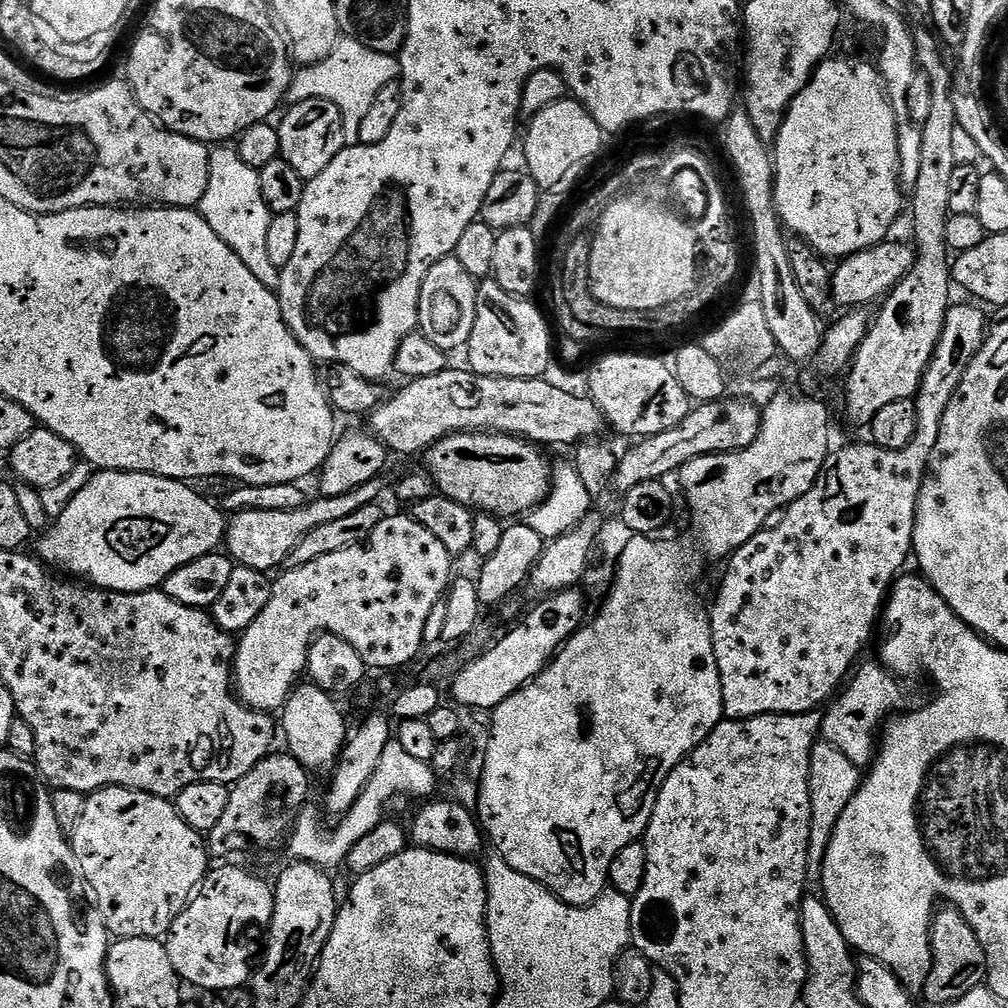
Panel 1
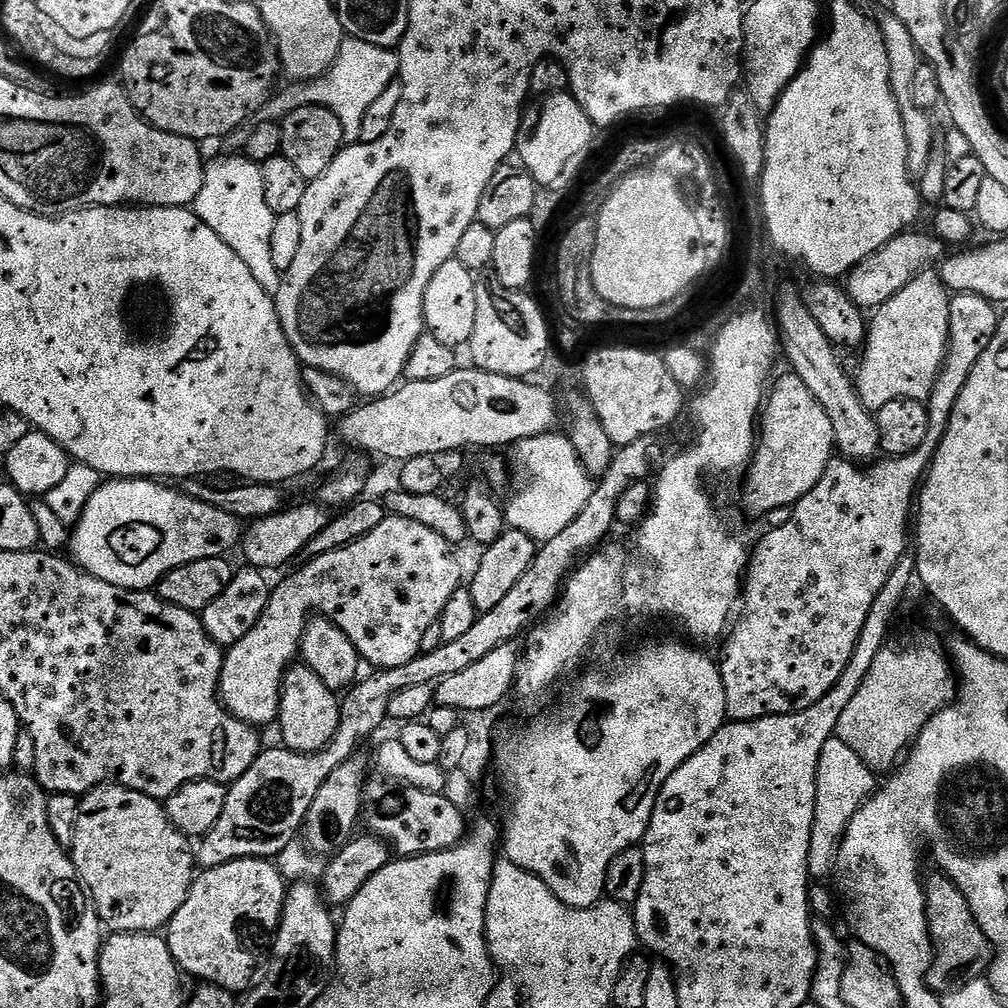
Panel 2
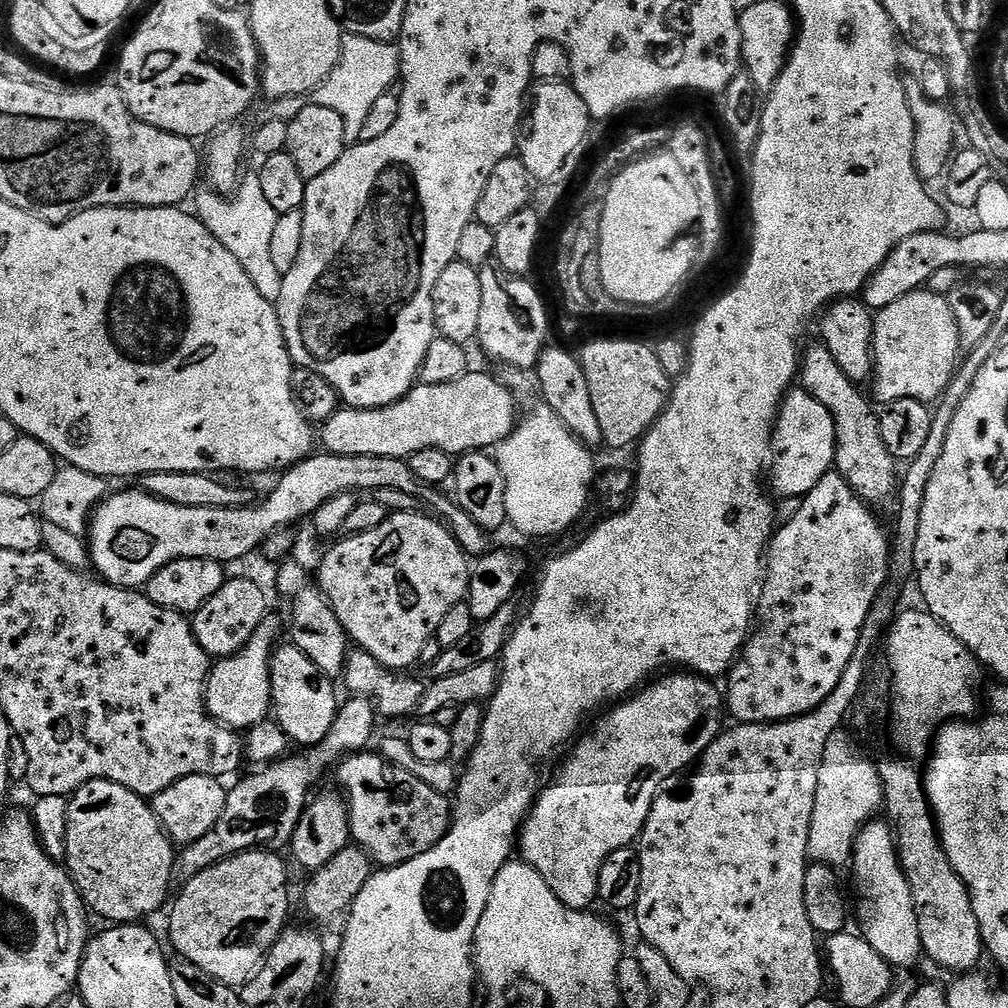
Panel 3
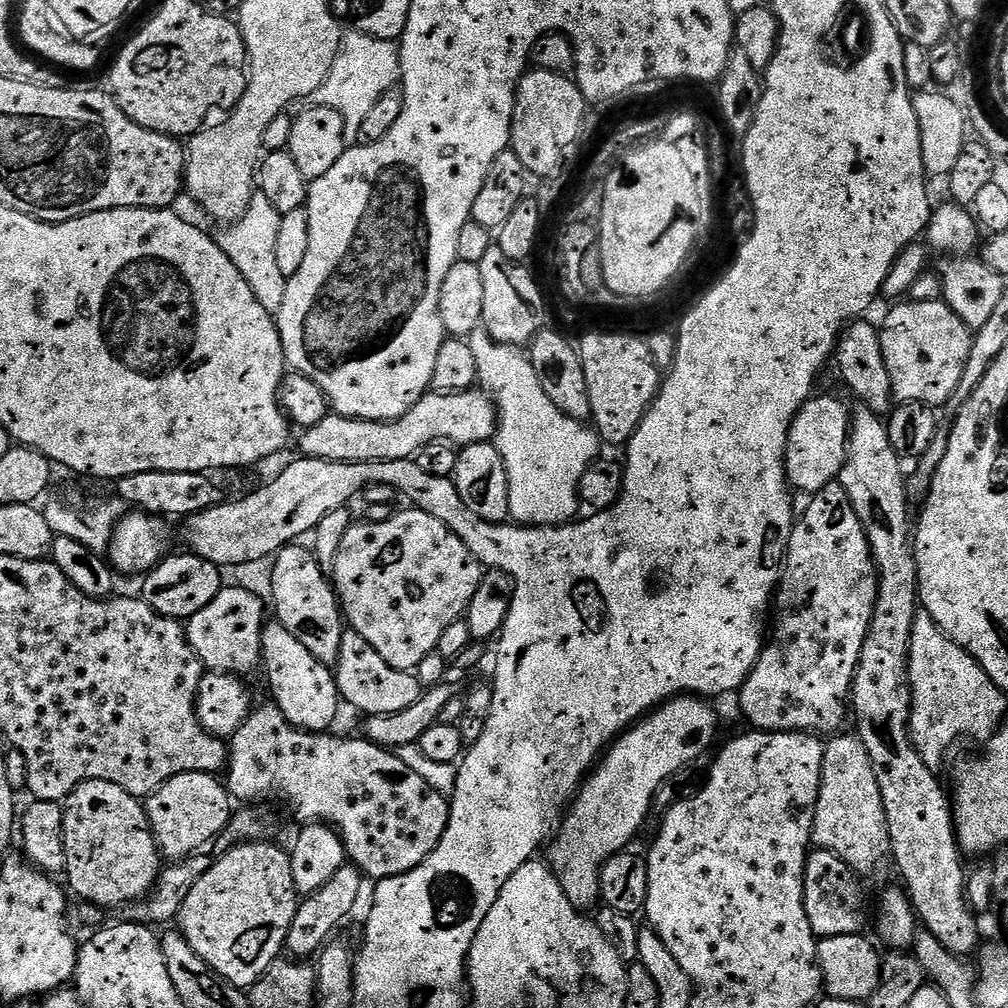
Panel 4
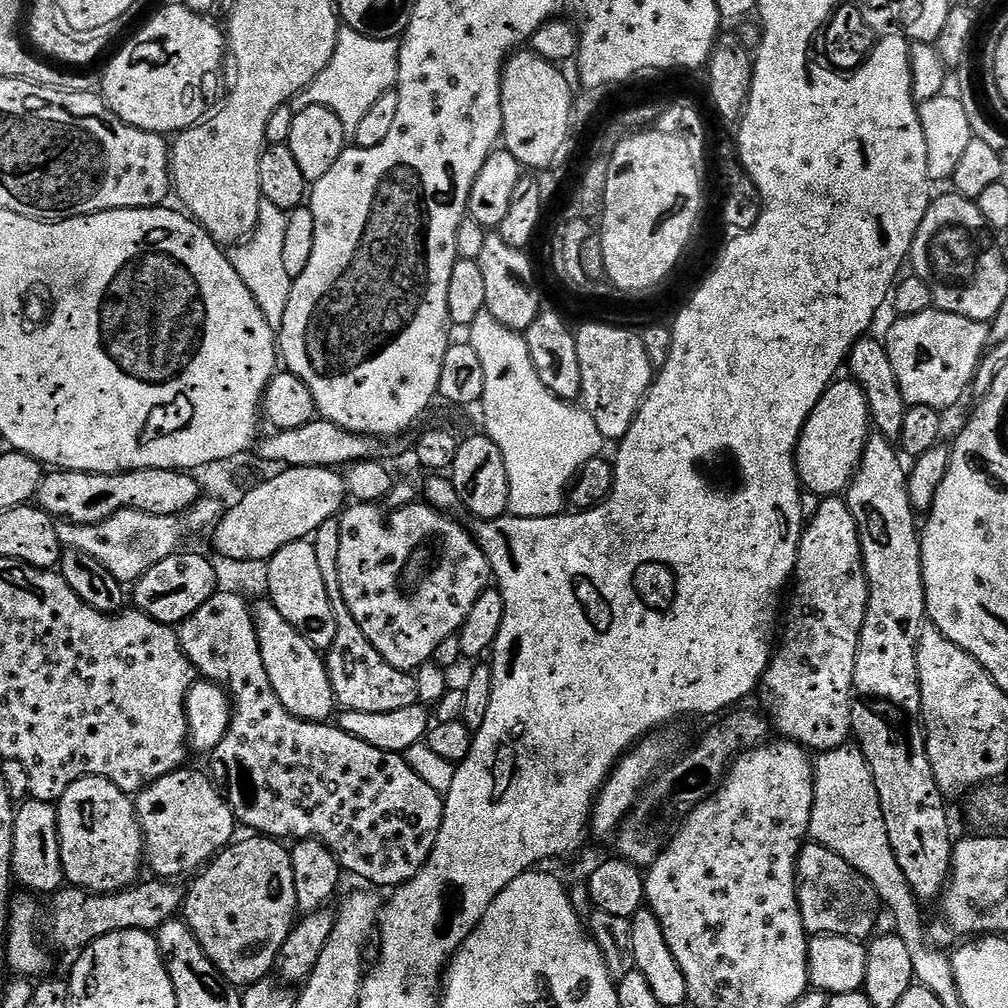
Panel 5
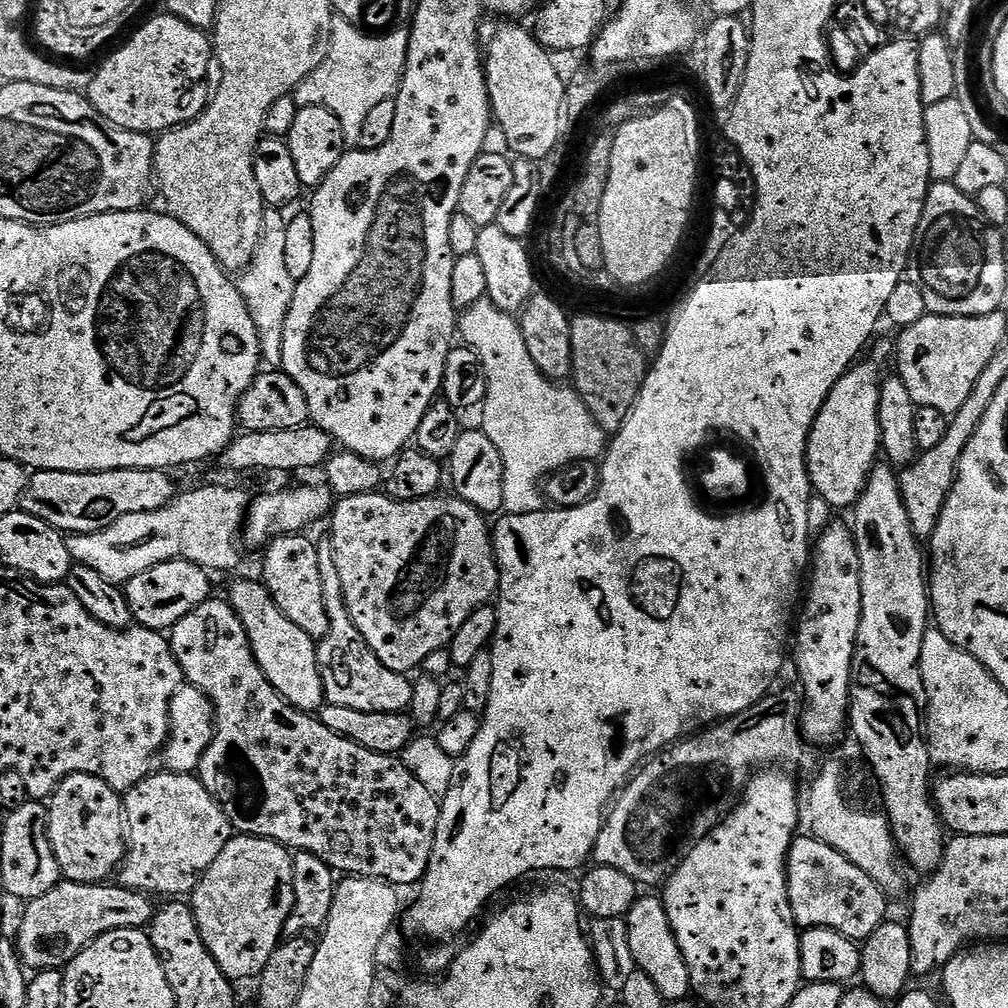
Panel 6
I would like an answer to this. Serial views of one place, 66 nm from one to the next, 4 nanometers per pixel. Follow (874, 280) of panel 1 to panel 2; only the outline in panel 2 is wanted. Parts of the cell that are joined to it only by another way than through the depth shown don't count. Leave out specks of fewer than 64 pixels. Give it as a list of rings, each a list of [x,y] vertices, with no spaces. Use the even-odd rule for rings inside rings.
[[[909,230],[899,232],[882,250],[870,254],[856,269],[848,273],[846,277],[846,291],[848,297],[861,308],[861,310],[875,310],[886,306],[898,290],[910,286],[918,274],[929,271],[933,266],[939,265],[946,256],[946,245],[939,236],[924,232]],[[945,251],[945,252],[944,252]],[[848,283],[848,284],[847,284]],[[869,308],[869,309],[868,309]]]

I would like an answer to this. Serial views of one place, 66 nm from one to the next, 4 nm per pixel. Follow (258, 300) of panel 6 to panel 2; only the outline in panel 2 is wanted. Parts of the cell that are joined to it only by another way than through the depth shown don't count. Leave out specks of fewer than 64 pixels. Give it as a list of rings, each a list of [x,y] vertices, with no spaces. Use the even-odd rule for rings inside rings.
[[[239,155],[220,156],[205,163],[202,190],[196,199],[194,211],[197,218],[206,222],[206,226],[210,226],[210,230],[214,230],[214,234],[218,234],[218,238],[222,238],[222,242],[226,242],[226,246],[230,246],[230,250],[242,258],[243,264],[258,281],[258,286],[274,294],[280,289],[282,279],[278,266],[274,266],[270,247],[277,216],[270,206],[266,206],[260,165],[249,160],[247,155]]]

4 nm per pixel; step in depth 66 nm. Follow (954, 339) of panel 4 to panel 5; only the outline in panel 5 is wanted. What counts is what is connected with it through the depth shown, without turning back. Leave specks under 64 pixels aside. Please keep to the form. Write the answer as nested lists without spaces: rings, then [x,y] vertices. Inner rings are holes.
[[[935,306],[928,308],[922,314],[901,316],[893,321],[888,328],[888,337],[883,337],[882,343],[888,351],[890,366],[894,366],[898,386],[910,406],[917,404],[945,410],[944,408],[954,407],[964,395],[969,395],[980,360],[990,344],[990,328],[985,321],[962,318],[958,314],[944,312]]]

